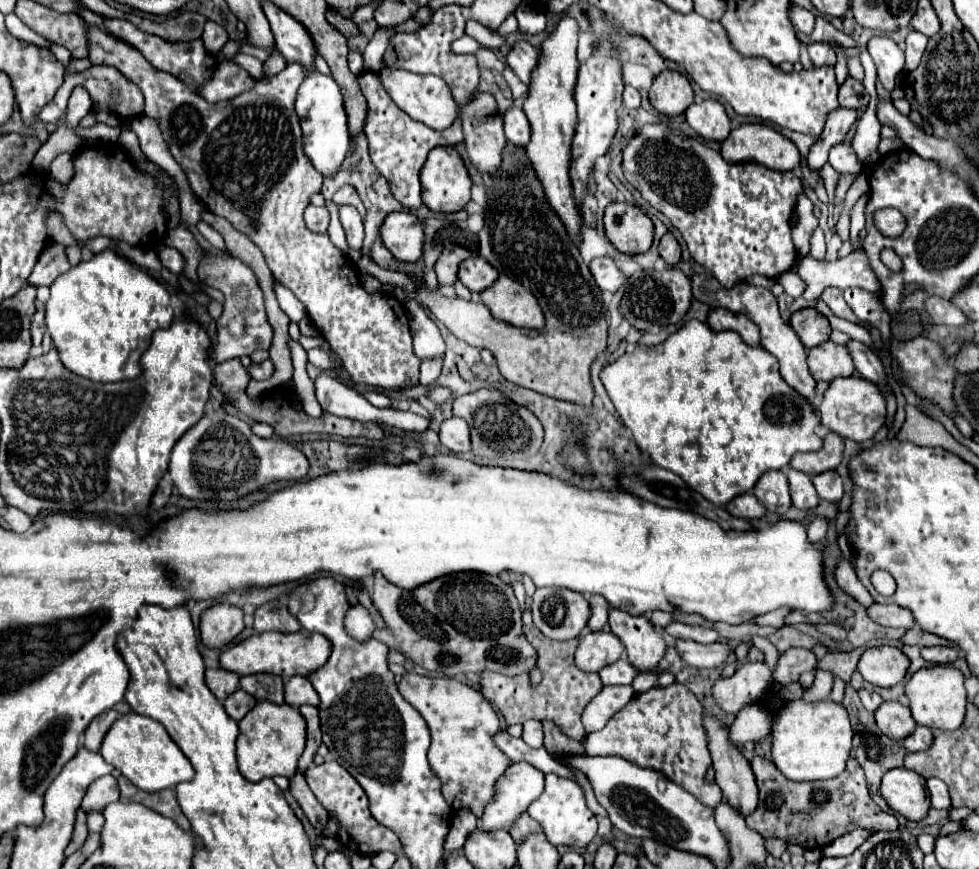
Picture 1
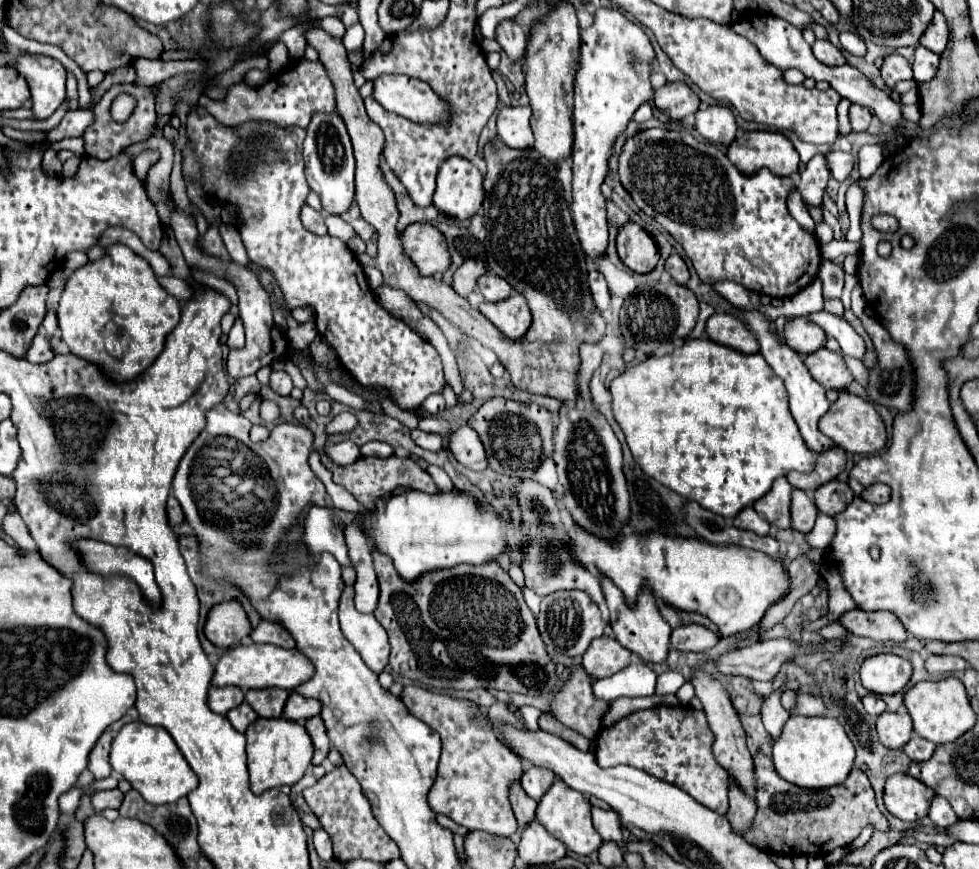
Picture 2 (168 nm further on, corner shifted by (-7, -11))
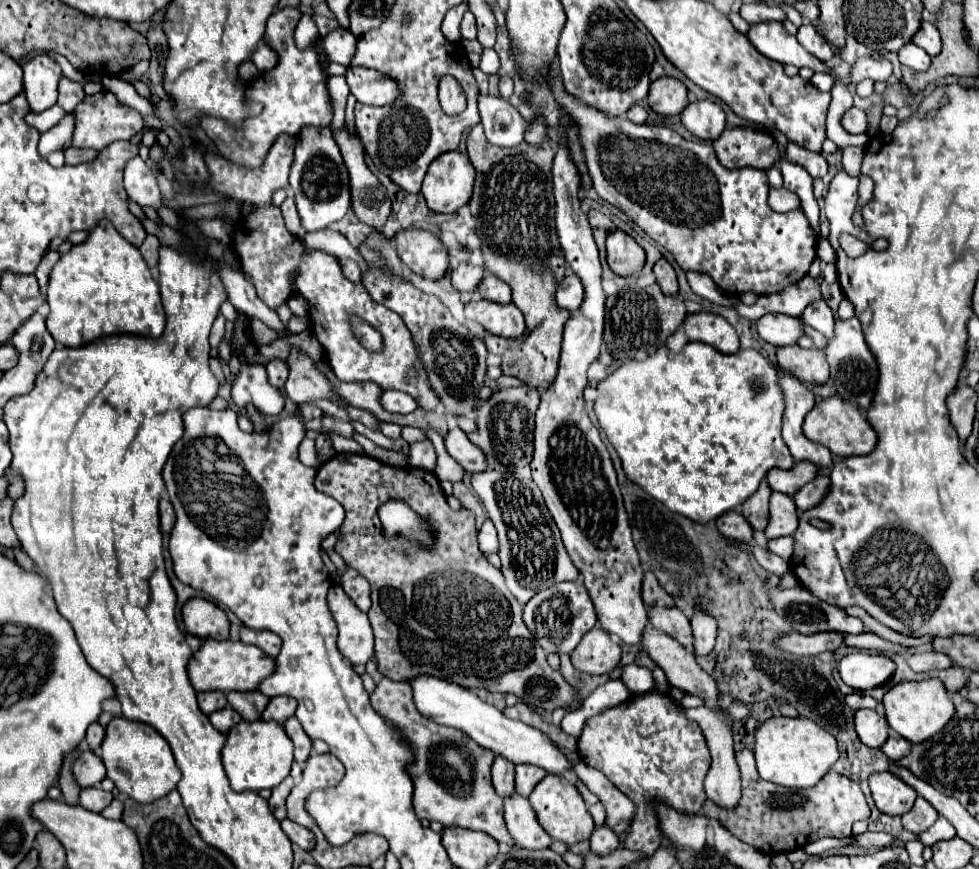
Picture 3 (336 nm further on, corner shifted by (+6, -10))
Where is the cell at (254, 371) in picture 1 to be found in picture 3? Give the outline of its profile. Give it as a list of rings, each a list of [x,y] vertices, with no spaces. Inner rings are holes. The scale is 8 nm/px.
[[[272,359],[266,365],[266,373],[268,373],[268,381],[272,383],[272,387],[282,389],[284,383],[286,383],[286,379],[288,379],[288,365],[282,359]]]

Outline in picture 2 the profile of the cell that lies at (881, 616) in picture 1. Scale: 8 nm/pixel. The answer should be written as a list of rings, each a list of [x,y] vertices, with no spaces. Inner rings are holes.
[[[861,608],[849,610],[837,618],[855,636],[867,636],[873,640],[903,642],[907,638],[905,628],[901,628],[897,616],[891,612],[865,612]]]

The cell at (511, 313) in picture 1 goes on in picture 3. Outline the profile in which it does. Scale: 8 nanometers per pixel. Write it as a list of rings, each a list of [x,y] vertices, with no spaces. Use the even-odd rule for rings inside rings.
[[[470,301],[466,305],[466,317],[480,323],[486,331],[500,337],[520,337],[526,329],[524,315],[514,303],[500,305],[494,301]]]

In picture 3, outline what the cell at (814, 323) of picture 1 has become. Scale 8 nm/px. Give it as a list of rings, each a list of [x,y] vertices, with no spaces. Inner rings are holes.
[[[780,313],[764,315],[762,319],[758,319],[756,329],[764,341],[776,347],[796,345],[798,339],[804,335],[804,325],[800,319],[790,315],[780,315]]]

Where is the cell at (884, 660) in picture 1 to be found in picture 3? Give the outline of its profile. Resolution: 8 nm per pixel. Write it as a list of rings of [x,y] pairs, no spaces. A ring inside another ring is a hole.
[[[850,653],[842,657],[838,671],[846,685],[856,691],[866,691],[886,683],[894,675],[896,665],[878,653]]]

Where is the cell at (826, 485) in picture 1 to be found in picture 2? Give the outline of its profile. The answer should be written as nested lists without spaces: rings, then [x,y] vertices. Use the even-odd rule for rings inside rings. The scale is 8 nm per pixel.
[[[831,480],[815,490],[815,506],[819,512],[827,516],[843,512],[851,500],[853,500],[853,490],[849,488],[847,482]]]

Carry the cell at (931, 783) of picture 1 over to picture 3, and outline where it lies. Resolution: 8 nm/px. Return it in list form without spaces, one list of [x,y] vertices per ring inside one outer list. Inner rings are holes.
[[[918,797],[914,807],[906,815],[902,815],[902,825],[912,833],[922,833],[922,831],[930,829],[936,819],[938,819],[936,809],[926,799]]]

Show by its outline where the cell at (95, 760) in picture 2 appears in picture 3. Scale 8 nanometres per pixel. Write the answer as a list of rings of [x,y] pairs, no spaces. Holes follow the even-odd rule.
[[[84,749],[80,753],[78,761],[72,767],[72,773],[74,773],[74,777],[76,777],[76,781],[82,789],[84,787],[94,787],[106,777],[104,763],[92,749]]]

